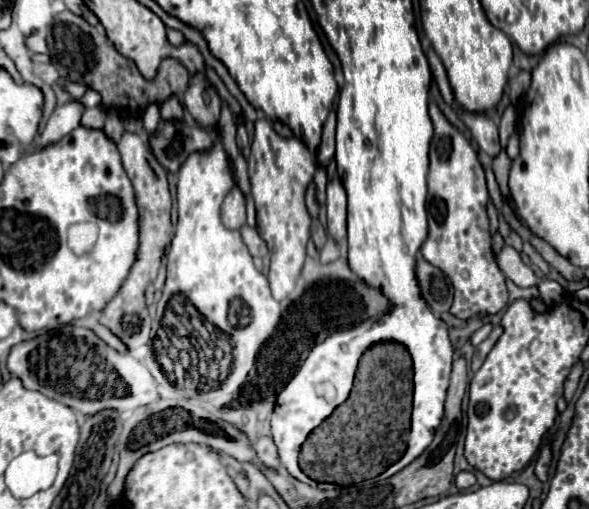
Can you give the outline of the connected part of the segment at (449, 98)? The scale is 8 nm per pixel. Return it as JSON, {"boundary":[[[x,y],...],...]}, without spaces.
{"boundary":[[[431,48],[427,50],[427,58],[429,58],[431,74],[433,74],[439,90],[441,90],[441,96],[445,98],[447,104],[451,104],[451,102],[453,102],[453,92],[451,92],[451,86],[449,86],[449,82],[447,82],[447,72],[445,72],[445,68],[443,68],[443,62],[439,60],[439,56],[437,56]]]}

